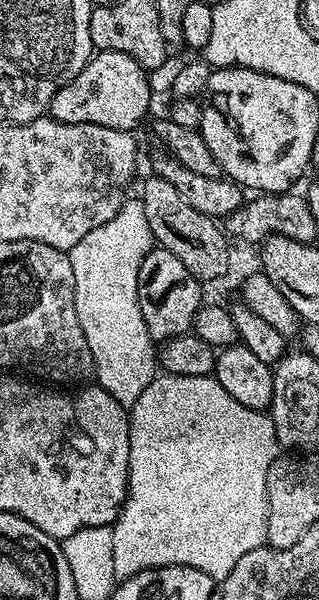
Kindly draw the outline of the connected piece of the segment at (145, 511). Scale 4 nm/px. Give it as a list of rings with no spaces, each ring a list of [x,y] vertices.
[[[167,373],[157,374],[156,378],[142,389],[142,397],[134,401],[128,416],[130,429],[130,465],[128,466],[128,495],[120,508],[120,516],[111,524],[114,533],[114,577],[123,581],[155,567],[189,567],[209,575],[211,579],[222,581],[238,565],[238,560],[246,557],[250,549],[265,546],[268,538],[268,474],[270,465],[278,458],[276,430],[271,414],[254,409],[246,409],[222,389],[220,382],[212,375],[182,377]]]

